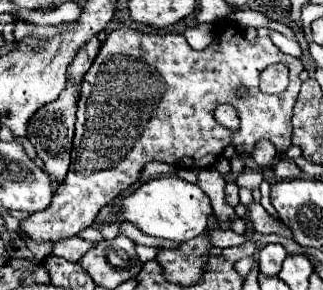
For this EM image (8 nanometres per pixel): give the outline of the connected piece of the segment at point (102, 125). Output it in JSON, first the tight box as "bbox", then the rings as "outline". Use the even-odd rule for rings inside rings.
{"bbox":[20,21,304,241],"outline":[[[120,21],[118,29],[106,35],[90,71],[84,75],[78,99],[76,113],[76,135],[72,147],[72,165],[66,179],[60,183],[52,203],[28,219],[20,221],[20,229],[36,239],[36,241],[58,241],[64,237],[78,235],[82,229],[94,223],[96,213],[110,201],[114,201],[122,191],[126,191],[132,183],[138,181],[142,167],[148,161],[164,161],[178,167],[202,169],[210,167],[218,161],[222,149],[228,143],[234,143],[238,155],[246,157],[252,153],[258,141],[268,139],[276,147],[276,157],[284,159],[286,149],[292,145],[292,109],[294,101],[300,93],[300,73],[304,65],[300,59],[284,55],[270,39],[260,37],[248,41],[244,33],[232,21],[218,21],[214,25],[212,43],[196,51],[188,45],[186,37],[180,33],[140,33]],[[272,63],[286,63],[290,69],[290,85],[280,95],[266,95],[258,89],[260,73]],[[238,85],[244,85],[250,93],[248,97],[238,97],[234,91]],[[226,103],[238,111],[240,129],[238,133],[230,133],[226,127],[218,125],[214,119],[216,105]]]}

